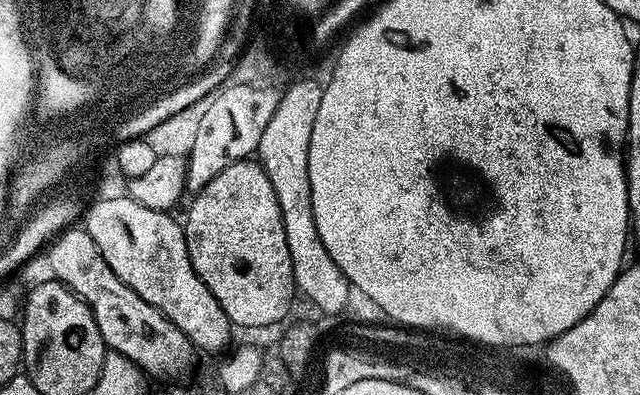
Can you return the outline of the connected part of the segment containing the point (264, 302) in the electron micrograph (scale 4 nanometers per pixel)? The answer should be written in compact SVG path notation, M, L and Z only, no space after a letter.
M247 160L228 164L191 198L184 229L196 276L204 280L235 327L276 325L289 312L296 287L280 204L276 204L272 180L268 180L262 163Z

